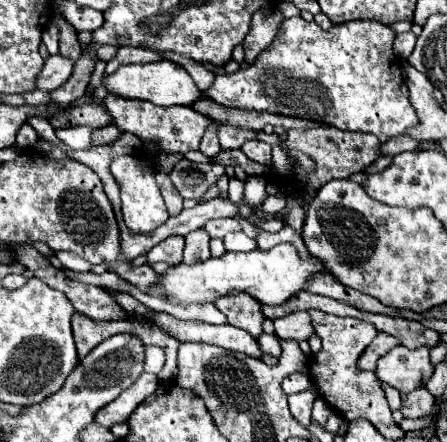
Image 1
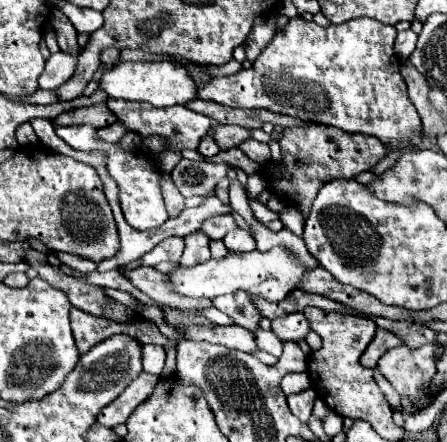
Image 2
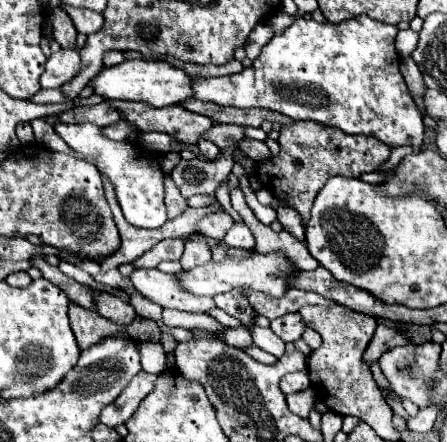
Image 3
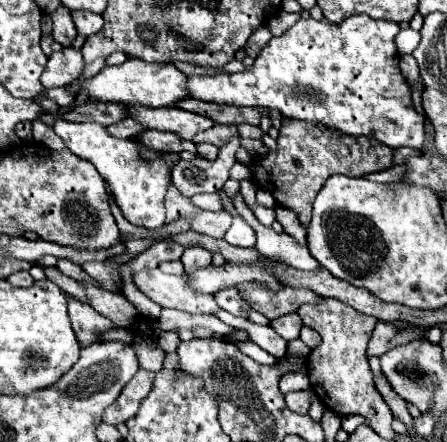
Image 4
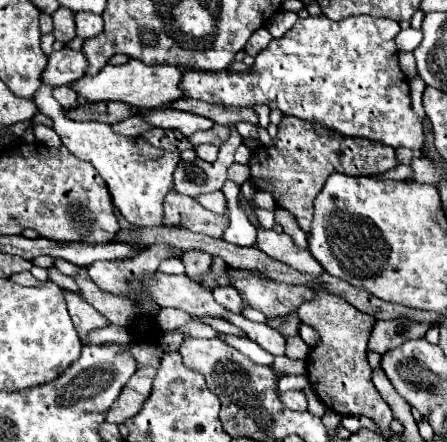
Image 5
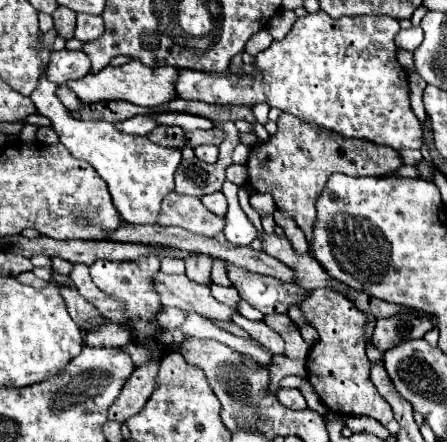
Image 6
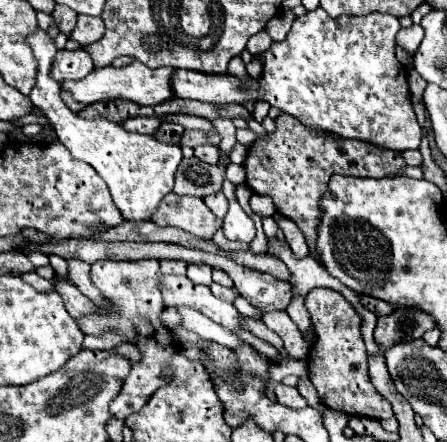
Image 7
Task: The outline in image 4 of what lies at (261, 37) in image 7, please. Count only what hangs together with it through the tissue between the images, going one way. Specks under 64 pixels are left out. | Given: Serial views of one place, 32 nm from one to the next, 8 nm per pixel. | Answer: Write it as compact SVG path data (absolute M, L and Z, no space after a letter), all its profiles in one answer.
M262 24L260 28L256 28L256 32L252 32L252 36L248 38L248 44L246 44L246 54L250 58L256 58L260 54L260 50L270 42L272 38L272 32L266 24Z

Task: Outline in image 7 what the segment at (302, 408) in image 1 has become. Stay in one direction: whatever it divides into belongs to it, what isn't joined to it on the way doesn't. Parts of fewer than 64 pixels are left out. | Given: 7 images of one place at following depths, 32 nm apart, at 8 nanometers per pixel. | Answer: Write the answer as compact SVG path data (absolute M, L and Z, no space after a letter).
M276 384L274 386L274 394L278 398L280 404L288 406L288 408L306 408L306 400L304 396L298 392L298 388L290 388L290 386L284 386L284 384Z

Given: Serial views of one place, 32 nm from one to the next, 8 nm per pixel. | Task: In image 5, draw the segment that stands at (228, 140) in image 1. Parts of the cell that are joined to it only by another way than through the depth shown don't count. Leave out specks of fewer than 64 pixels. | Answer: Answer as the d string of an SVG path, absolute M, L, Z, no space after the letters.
M214 124L210 130L196 132L194 136L190 136L190 142L192 142L194 146L200 146L200 144L214 144L214 146L222 146L228 138L230 138L230 128L228 128L228 126Z

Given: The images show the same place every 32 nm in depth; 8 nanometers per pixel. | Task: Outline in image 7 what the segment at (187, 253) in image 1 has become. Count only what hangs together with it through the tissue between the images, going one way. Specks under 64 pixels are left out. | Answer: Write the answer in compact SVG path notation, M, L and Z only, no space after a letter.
M204 262L200 264L188 264L188 274L186 274L194 284L212 284L212 268Z

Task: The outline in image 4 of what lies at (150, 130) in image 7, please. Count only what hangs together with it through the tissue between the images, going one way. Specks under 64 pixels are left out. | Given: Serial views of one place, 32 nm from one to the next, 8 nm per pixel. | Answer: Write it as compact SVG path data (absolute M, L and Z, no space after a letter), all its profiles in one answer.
M124 118L124 120L108 126L108 132L112 132L112 136L116 136L116 138L134 138L134 136L140 136L144 132L144 128L136 120Z

